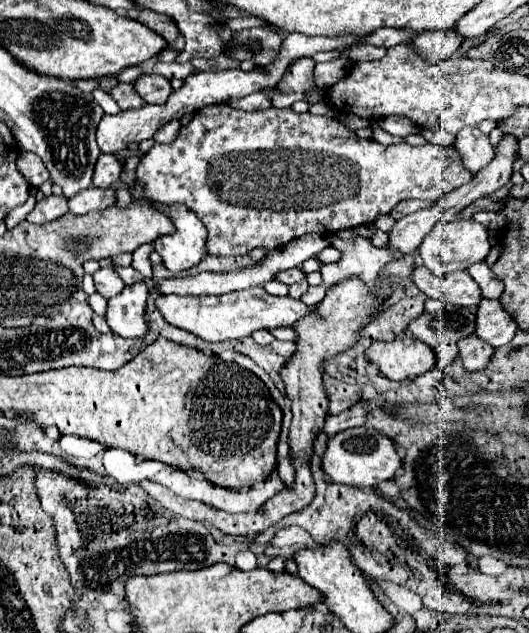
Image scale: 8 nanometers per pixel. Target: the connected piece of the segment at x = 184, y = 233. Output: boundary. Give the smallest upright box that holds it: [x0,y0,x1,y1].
[154,205,208,275]

